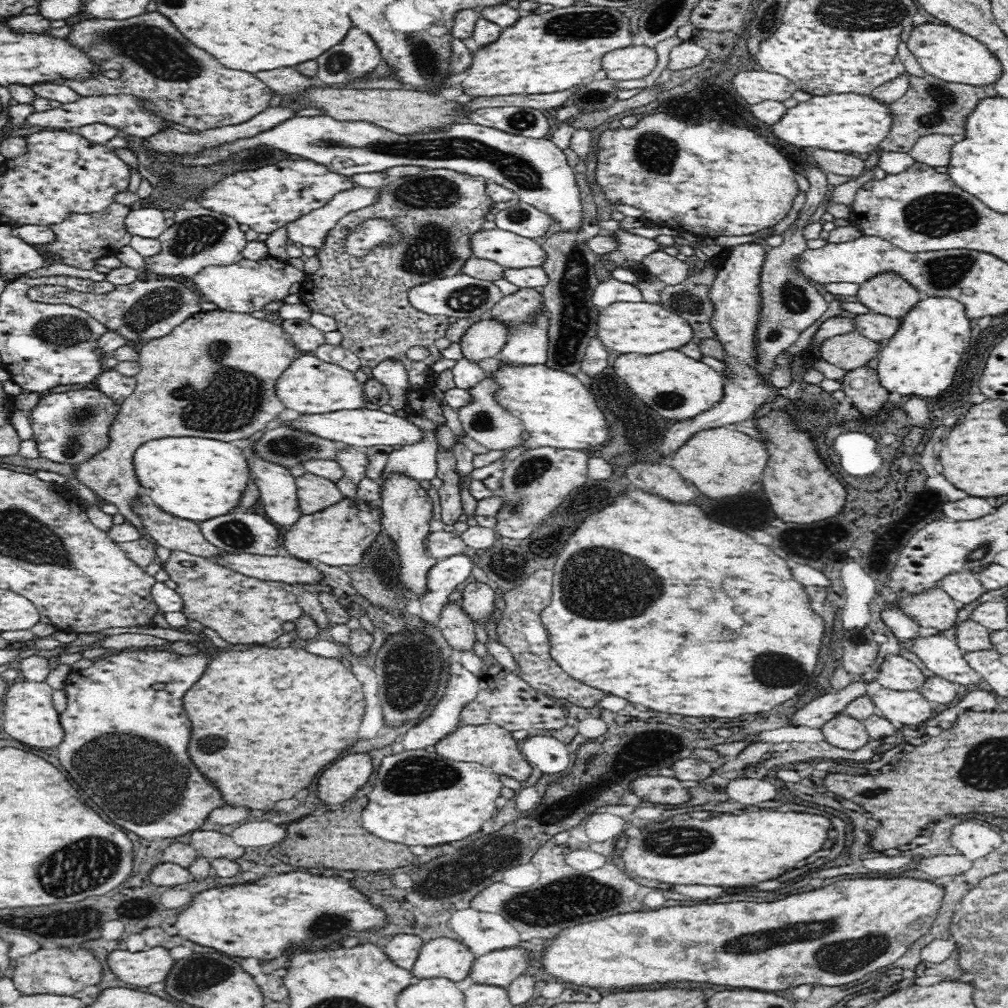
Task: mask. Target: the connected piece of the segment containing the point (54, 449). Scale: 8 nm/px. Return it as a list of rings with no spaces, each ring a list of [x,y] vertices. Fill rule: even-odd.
[[[78,389],[60,393],[50,393],[40,398],[31,410],[30,418],[33,438],[41,458],[72,466],[98,455],[106,449],[109,440],[107,431],[118,414],[119,406],[101,390]]]

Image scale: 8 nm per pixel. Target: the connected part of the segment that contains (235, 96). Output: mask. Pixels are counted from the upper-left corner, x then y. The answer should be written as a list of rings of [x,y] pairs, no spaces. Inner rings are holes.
[[[158,12],[130,20],[82,20],[74,24],[68,38],[78,38],[78,46],[86,46],[86,50],[106,66],[96,78],[90,76],[90,82],[64,81],[74,92],[81,97],[134,94],[138,99],[146,99],[153,112],[195,132],[246,122],[267,110],[274,94],[260,78],[254,78],[254,74],[230,70],[208,52],[190,44],[178,28]],[[110,69],[118,70],[120,77],[106,77],[104,71]]]

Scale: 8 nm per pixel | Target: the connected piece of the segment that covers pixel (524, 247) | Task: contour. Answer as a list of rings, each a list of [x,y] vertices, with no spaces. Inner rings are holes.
[[[495,228],[472,236],[473,258],[492,260],[504,268],[542,266],[549,256],[538,240]]]

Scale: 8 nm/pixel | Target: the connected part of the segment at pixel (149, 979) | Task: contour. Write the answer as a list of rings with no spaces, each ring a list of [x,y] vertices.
[[[153,947],[142,952],[128,952],[126,949],[117,949],[110,952],[108,956],[108,968],[126,984],[132,984],[137,988],[148,988],[156,982],[163,982],[176,962],[170,955],[169,949]]]

